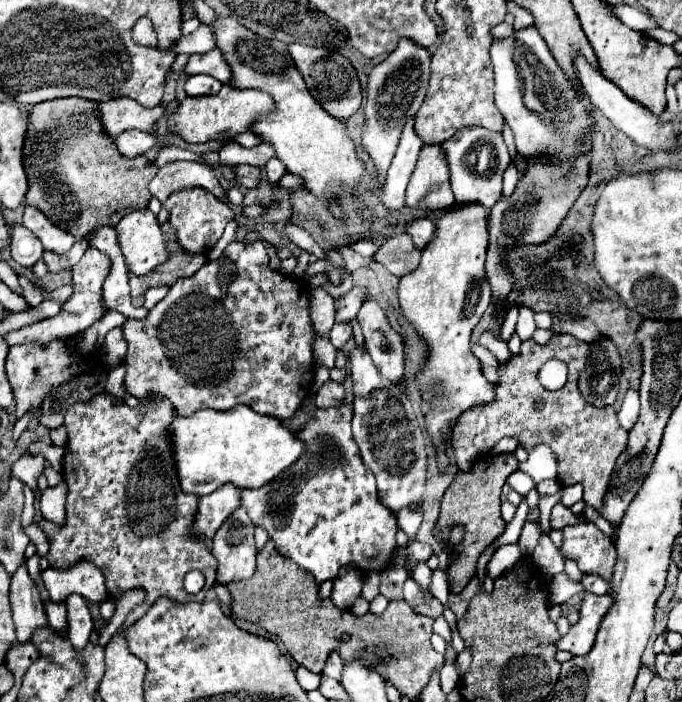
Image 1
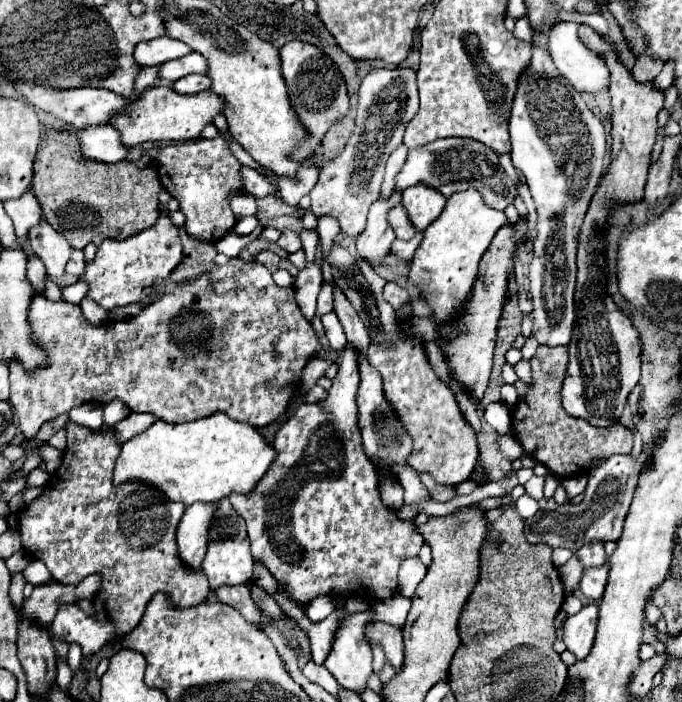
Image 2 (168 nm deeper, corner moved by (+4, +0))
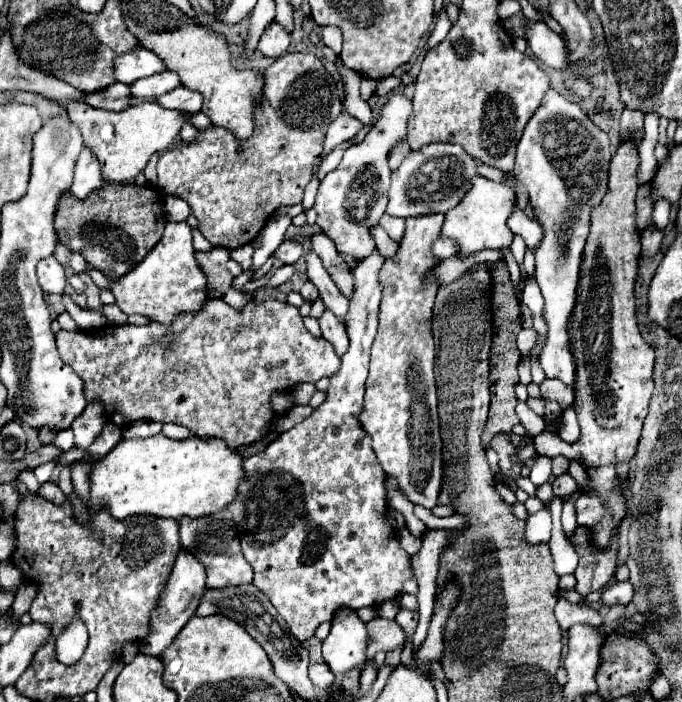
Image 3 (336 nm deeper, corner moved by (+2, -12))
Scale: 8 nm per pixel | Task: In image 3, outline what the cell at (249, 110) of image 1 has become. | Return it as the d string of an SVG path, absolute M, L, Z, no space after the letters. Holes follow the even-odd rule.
M69 100L67 116L79 126L83 134L83 146L89 148L101 164L101 176L109 184L125 184L141 174L153 156L153 152L165 152L179 136L179 128L187 122L187 116L161 108L157 102L141 102L121 112L97 110L85 102Z

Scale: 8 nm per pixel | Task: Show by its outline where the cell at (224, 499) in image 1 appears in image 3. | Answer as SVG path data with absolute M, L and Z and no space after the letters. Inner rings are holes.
M179 552L175 568L173 568L173 572L171 572L171 576L169 576L167 584L163 586L161 596L157 600L157 608L149 616L151 632L147 634L145 640L141 640L139 652L147 654L147 656L161 658L161 652L173 642L173 638L179 634L179 630L195 614L195 608L201 600L203 590L205 590L205 568L201 568L201 564L197 564L197 560L193 560L193 556L189 556L189 552Z

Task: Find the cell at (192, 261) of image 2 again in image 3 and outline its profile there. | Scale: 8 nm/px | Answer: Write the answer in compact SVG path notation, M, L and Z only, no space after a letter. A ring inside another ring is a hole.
M213 248L211 252L197 252L197 262L201 264L207 284L209 284L209 296L211 298L223 298L223 294L231 288L233 276L227 270L229 250L225 248Z

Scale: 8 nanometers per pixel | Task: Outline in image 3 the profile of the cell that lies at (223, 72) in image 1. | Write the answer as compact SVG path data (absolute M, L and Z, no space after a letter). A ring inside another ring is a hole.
M165 70L159 74L153 74L149 78L141 78L137 82L131 84L131 96L133 98L157 98L161 94L167 94L171 90L175 90L177 86L181 86L181 82L177 80L177 76L173 76L173 72Z

